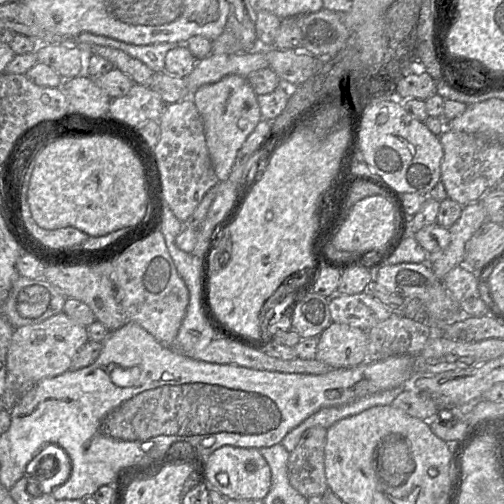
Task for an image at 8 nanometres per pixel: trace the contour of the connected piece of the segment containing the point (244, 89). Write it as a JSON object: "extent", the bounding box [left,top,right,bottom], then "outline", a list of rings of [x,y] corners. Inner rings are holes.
{"extent":[192,74,261,181],"outline":[[[233,74],[201,86],[192,95],[192,101],[202,119],[206,146],[215,175],[219,181],[228,180],[238,150],[261,120],[257,94],[246,77]]]}

